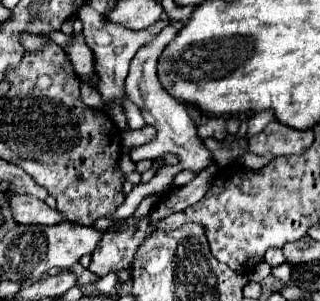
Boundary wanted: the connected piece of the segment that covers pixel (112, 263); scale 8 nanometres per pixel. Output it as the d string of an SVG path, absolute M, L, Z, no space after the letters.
M128 217L126 225L118 231L106 231L102 237L102 243L92 253L90 271L94 271L98 277L118 271L120 281L130 279L130 263L134 259L134 253L138 245L144 241L144 237L150 233L150 221L148 217L140 221L138 227L134 227L134 217Z

